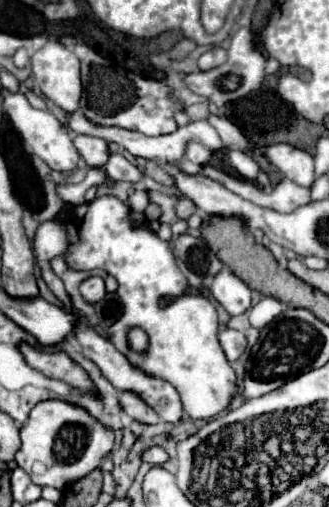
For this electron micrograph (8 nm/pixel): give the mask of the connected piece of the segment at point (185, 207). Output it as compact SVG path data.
M179 197L177 203L175 203L175 211L177 211L177 217L179 217L179 219L187 219L187 217L195 211L195 205L193 205L189 199Z

